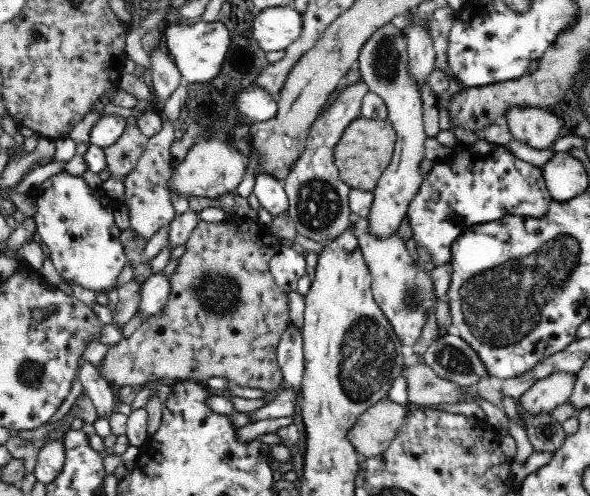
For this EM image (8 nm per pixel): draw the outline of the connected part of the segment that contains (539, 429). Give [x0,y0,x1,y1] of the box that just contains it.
[514,398,567,454]

